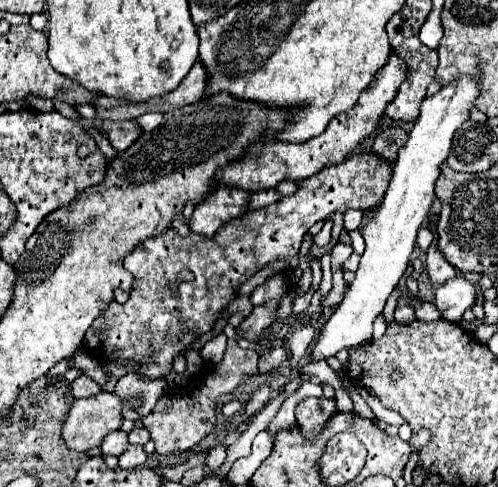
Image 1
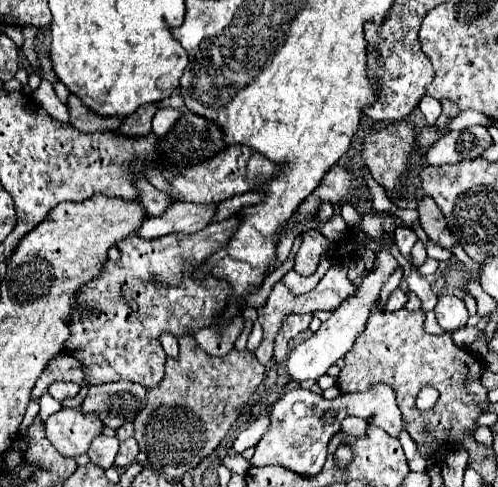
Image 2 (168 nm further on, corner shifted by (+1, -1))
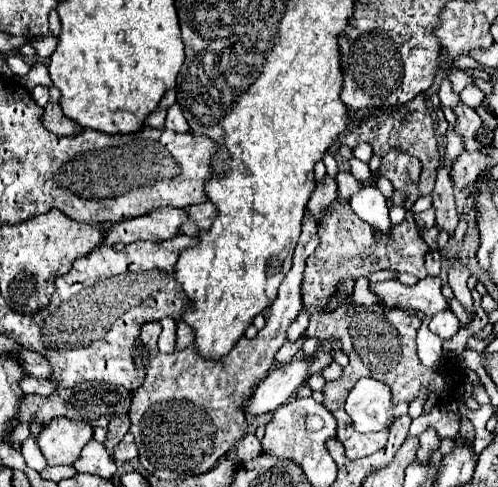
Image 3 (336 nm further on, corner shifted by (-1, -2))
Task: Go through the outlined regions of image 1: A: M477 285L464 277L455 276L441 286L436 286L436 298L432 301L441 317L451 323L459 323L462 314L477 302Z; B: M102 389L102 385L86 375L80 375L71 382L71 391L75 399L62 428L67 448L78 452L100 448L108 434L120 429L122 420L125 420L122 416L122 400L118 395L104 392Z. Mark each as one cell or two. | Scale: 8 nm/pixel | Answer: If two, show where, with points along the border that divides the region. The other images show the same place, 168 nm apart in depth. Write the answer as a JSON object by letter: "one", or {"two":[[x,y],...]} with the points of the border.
{"A":"one","B":{"two":[[102,391],[88,396],[75,399]]}}

